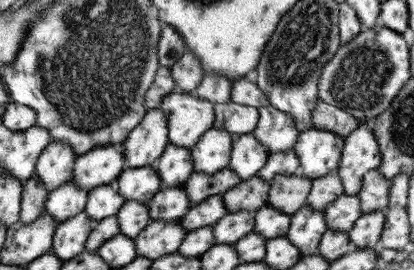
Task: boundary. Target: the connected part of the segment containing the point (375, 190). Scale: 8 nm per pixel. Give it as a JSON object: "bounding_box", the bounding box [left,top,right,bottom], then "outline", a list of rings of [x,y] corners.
{"bounding_box":[356,169,390,214],"outline":[[[377,169],[364,172],[361,178],[361,188],[356,194],[361,214],[383,211],[388,202],[390,182]]]}

